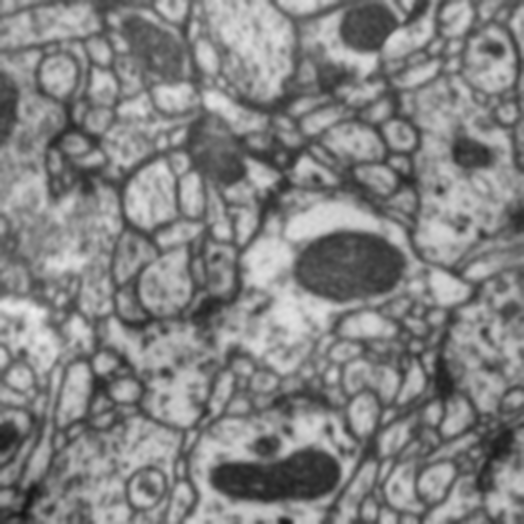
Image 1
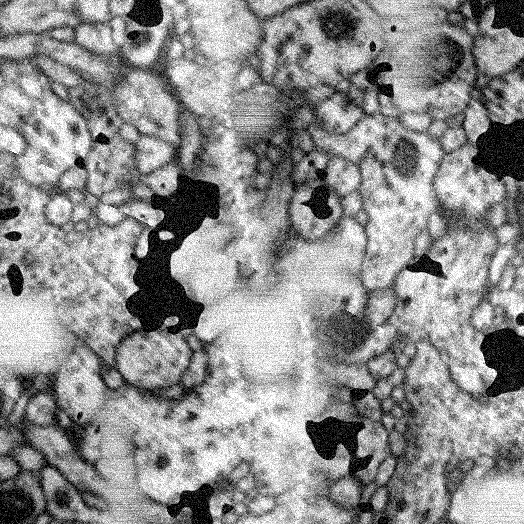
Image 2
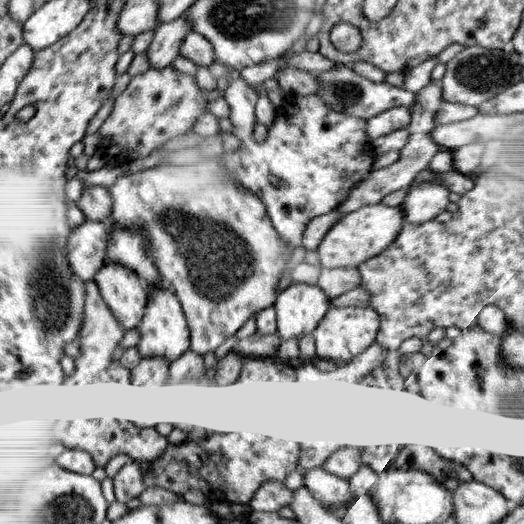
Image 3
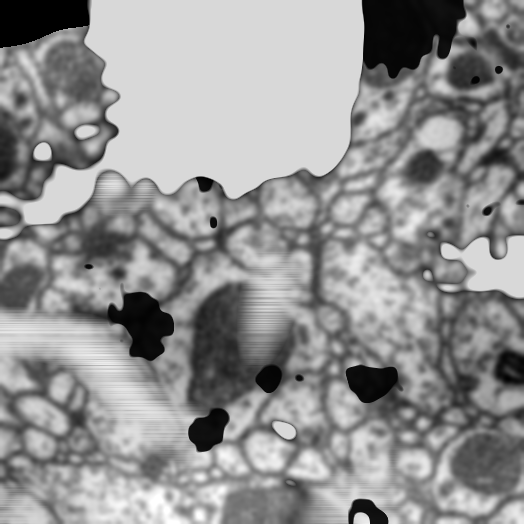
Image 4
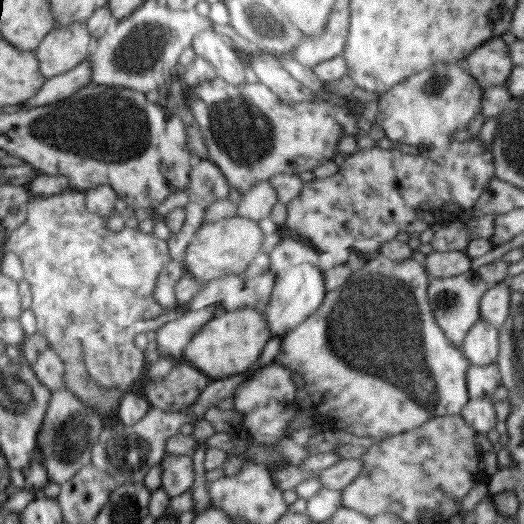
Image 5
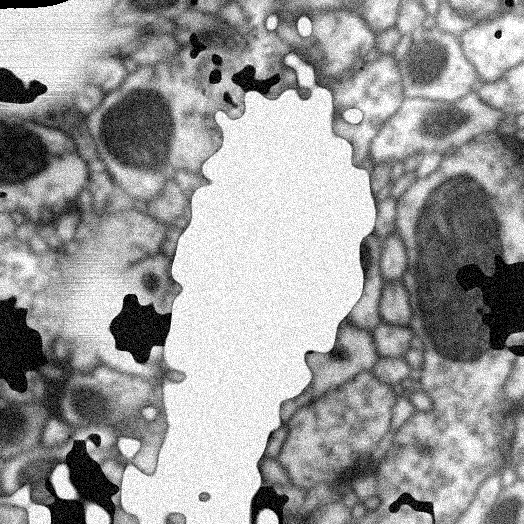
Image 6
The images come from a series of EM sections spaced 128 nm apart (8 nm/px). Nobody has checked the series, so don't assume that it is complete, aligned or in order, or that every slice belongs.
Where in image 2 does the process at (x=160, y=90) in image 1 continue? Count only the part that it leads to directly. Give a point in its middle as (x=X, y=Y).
(x=152, y=154)

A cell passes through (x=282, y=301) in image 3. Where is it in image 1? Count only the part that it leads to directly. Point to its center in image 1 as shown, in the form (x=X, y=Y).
(x=191, y=195)

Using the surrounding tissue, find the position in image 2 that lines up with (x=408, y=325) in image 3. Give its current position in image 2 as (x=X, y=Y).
(x=110, y=236)

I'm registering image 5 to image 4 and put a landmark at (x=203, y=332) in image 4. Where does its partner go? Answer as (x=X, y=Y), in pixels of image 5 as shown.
(x=364, y=362)

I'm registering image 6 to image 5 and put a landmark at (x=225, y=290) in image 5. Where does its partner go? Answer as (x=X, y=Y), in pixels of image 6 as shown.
(x=150, y=282)

